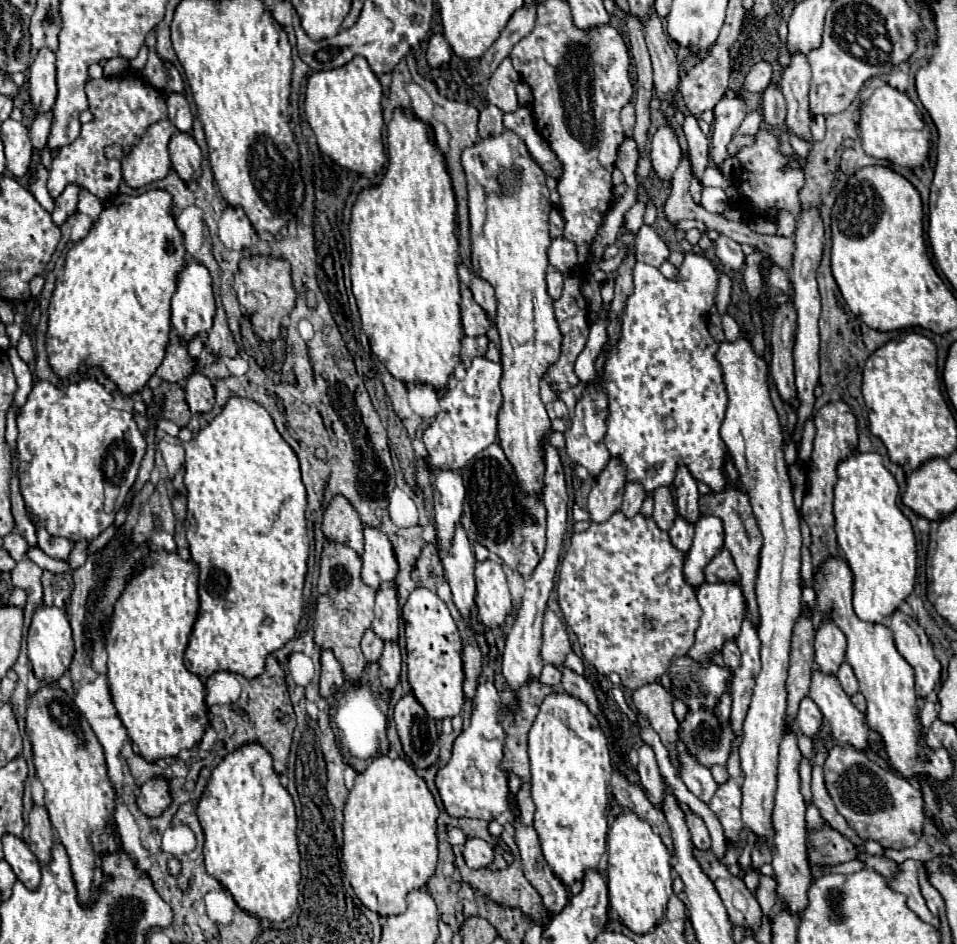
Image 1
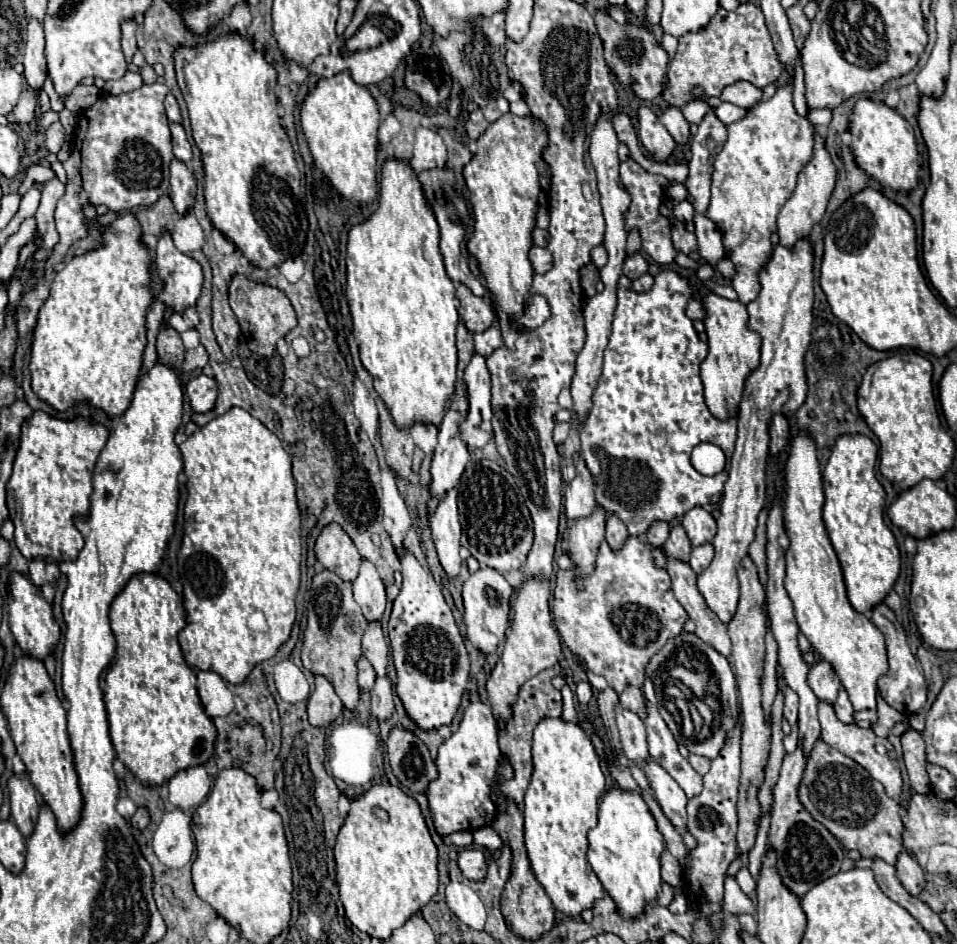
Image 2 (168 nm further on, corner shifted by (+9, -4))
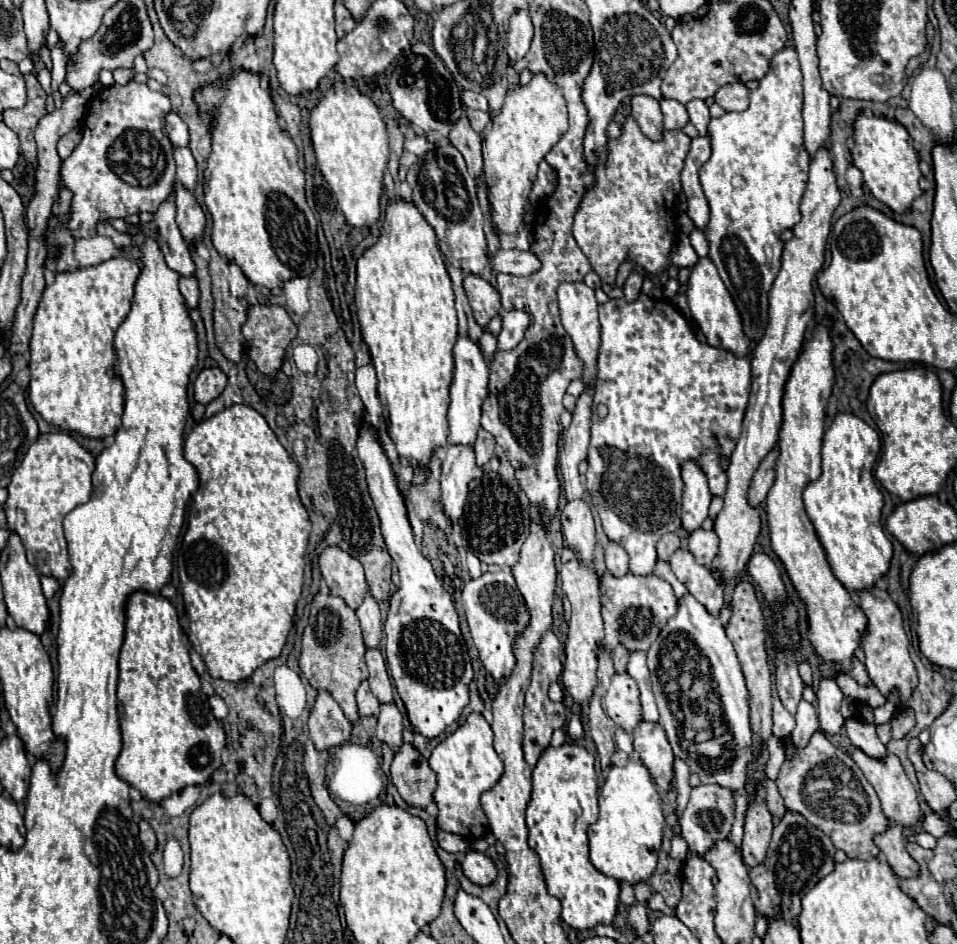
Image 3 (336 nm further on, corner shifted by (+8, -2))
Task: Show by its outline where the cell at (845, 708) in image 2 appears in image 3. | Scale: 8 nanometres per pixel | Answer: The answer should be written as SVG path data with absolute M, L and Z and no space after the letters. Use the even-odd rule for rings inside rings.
M848 717L844 723L844 731L848 735L848 739L852 741L852 745L860 751L864 751L868 757L884 761L886 759L886 745L880 743L874 725L872 723L864 723L856 717Z

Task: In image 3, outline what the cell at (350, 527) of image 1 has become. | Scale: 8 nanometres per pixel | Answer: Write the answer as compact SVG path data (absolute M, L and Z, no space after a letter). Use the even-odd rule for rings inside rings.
M328 547L320 555L322 577L326 579L330 593L344 599L350 609L358 609L366 595L366 577L358 559L350 559L338 547Z

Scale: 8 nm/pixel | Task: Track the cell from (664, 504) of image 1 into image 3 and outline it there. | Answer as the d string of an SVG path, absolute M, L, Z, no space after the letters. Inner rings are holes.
M670 533L670 535L664 535L660 541L658 541L658 557L662 561L670 561L670 557L680 549L680 539L676 533Z

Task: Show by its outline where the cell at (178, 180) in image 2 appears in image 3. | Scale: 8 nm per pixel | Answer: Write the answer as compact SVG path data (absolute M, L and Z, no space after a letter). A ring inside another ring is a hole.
M180 183L174 187L174 191L176 191L176 207L178 207L176 223L182 231L184 241L190 245L196 245L202 241L202 235L206 229L204 211L196 203L194 195L190 191L186 191Z

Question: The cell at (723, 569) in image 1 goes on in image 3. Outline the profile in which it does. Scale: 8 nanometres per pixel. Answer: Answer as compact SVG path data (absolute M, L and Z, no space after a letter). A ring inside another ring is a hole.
M696 529L690 533L690 539L688 539L688 549L690 553L694 555L694 559L704 565L704 567L710 567L712 559L718 555L718 535L710 529L710 531L704 531L704 529Z

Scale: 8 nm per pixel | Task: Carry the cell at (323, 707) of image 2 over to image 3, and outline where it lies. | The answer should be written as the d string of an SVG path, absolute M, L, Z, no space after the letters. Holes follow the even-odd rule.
M326 691L318 693L318 699L310 711L308 727L318 751L328 751L330 747L346 743L352 731L352 723L344 717L340 705Z

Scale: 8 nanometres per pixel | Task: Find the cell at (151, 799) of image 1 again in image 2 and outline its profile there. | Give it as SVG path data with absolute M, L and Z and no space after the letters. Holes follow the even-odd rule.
M137 807L135 815L131 817L131 825L135 829L145 829L149 825L149 811L147 811L147 807Z

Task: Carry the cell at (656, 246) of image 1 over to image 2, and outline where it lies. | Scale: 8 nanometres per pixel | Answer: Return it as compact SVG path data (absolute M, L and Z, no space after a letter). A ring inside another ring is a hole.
M639 251L627 255L627 259L625 259L625 263L623 263L623 273L625 273L629 279L637 279L637 277L643 275L647 269L649 269L649 263L647 263L647 259L645 259Z

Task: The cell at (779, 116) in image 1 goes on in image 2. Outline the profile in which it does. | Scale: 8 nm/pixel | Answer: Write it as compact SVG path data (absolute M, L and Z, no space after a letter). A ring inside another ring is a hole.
M741 3L735 11L725 11L723 7L719 7L717 15L713 17L713 21L701 31L701 33L687 33L685 37L679 37L679 47L677 47L677 53L673 57L673 61L669 63L667 67L667 77L669 77L669 83L663 91L663 99L673 105L673 107L683 107L685 103L689 103L693 97L689 97L689 89L693 85L701 85L705 89L705 95L707 97L713 97L713 95L721 95L721 91L735 83L735 81L749 81L753 83L755 87L759 89L765 89L771 81L777 81L779 75L783 71L783 65L779 63L777 59L777 53L773 49L773 43L771 43L771 35L765 27L765 21L763 21L763 13L757 5L753 3Z

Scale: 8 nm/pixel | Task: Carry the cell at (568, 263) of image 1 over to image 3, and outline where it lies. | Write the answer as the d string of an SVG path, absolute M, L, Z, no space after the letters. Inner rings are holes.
M498 249L492 255L490 263L496 273L510 273L510 275L530 275L530 271L538 267L538 259L534 259L530 251L518 251L518 249Z

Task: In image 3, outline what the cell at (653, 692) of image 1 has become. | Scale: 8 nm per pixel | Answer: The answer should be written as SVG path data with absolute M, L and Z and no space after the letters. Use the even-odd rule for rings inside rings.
M618 645L616 649L614 649L614 655L612 655L612 661L614 661L614 667L616 667L616 671L624 671L626 669L626 659L628 659L628 649L624 647L624 645Z

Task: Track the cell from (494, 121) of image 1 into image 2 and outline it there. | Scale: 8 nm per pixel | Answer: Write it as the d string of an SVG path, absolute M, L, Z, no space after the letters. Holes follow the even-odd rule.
M475 109L475 111L469 113L469 119L467 119L467 123L465 123L465 129L467 129L467 135L469 135L473 141L475 141L487 127L489 127L489 123L487 123L487 119L483 117L483 111L481 111L481 109Z

